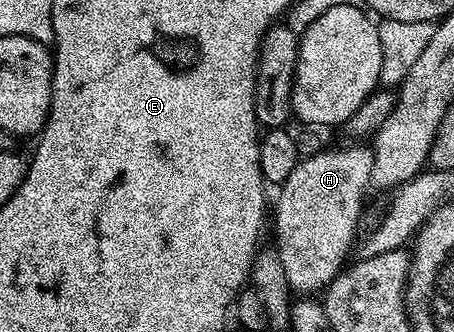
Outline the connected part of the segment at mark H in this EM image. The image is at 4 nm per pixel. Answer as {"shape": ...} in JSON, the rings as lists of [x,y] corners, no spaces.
{"shape":[[[347,145],[351,146],[339,146],[336,150],[323,150],[320,154],[313,155],[312,158],[304,157],[295,165],[293,172],[289,172],[289,176],[278,187],[279,199],[277,199],[276,202],[274,199],[273,202],[273,230],[275,226],[275,243],[273,243],[273,246],[281,260],[281,268],[285,268],[285,280],[289,280],[292,291],[299,296],[315,296],[326,288],[344,269],[345,263],[348,261],[348,259],[346,260],[347,253],[350,252],[351,245],[355,242],[355,229],[359,226],[359,213],[363,210],[363,197],[366,196],[367,190],[369,191],[369,187],[371,186],[371,173],[373,172],[373,160],[375,156],[370,145]]]}

